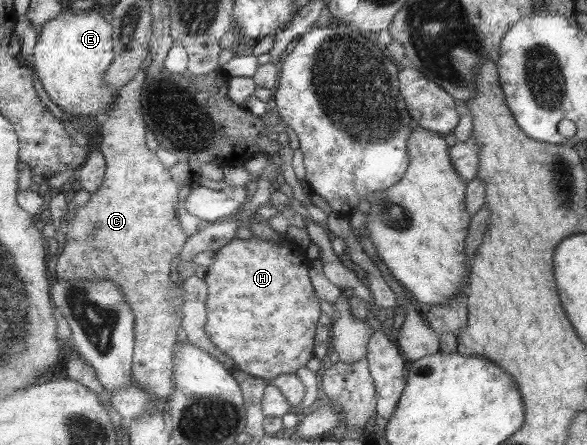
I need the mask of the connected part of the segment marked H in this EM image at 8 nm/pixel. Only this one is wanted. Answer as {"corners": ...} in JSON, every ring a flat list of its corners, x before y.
{"corners":[[255,236,248,239,234,237,214,252,213,262,207,267,203,282,206,284,207,292,204,304,207,316,205,317,205,334,209,336,209,340,217,347,217,350,233,360,234,368,247,373,249,376,263,379,267,381,267,384,270,384,271,380,279,375,285,373,295,374,295,370,299,370,311,358,311,354,313,354,313,336,315,336,315,326,317,326,317,316,319,316,319,304,317,304,317,298,315,298,313,288,309,284,307,260,303,258,303,250,299,245,291,250,287,246,279,246,279,244,273,244,273,242,261,242,261,239]]}

